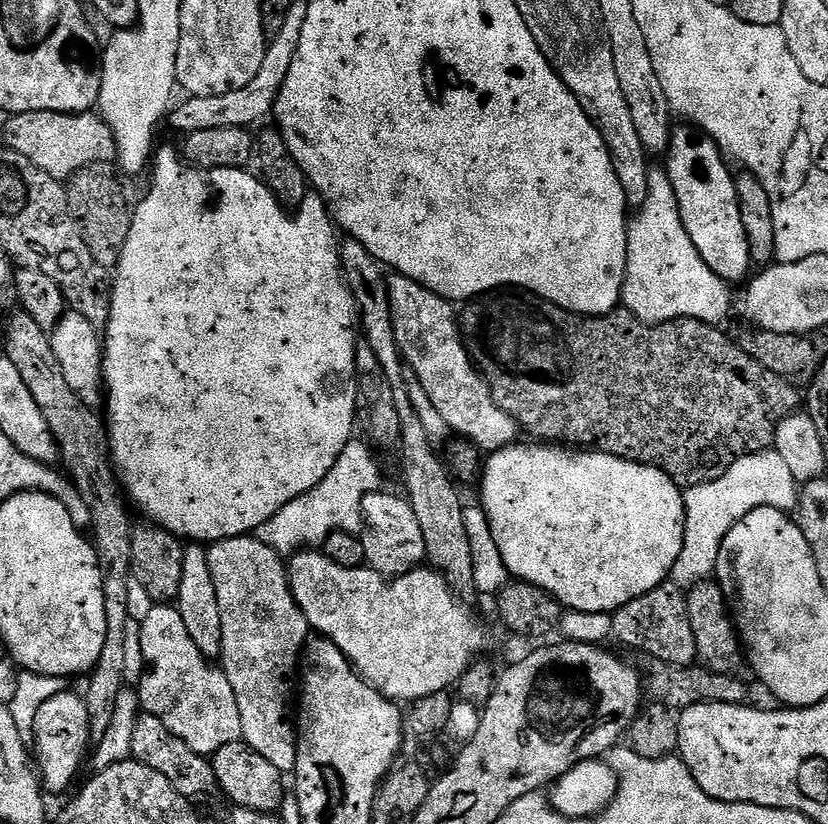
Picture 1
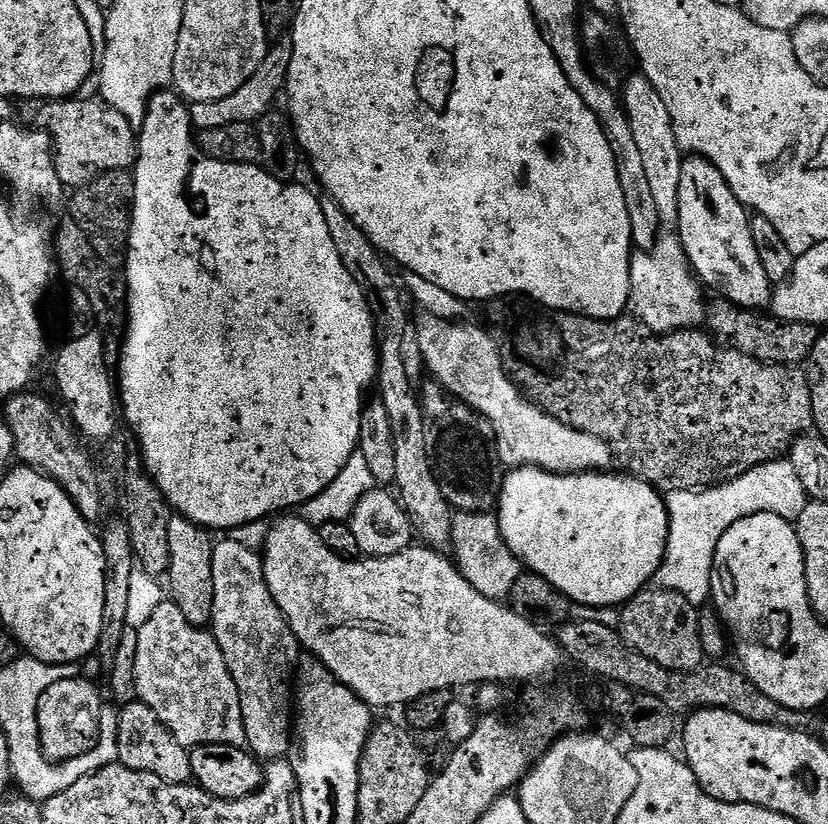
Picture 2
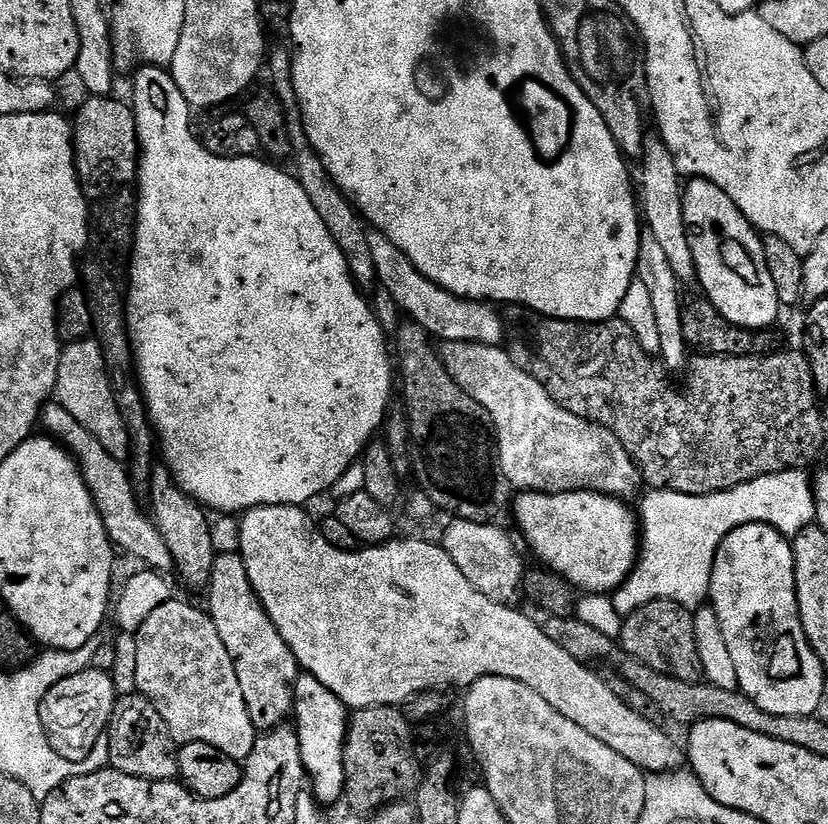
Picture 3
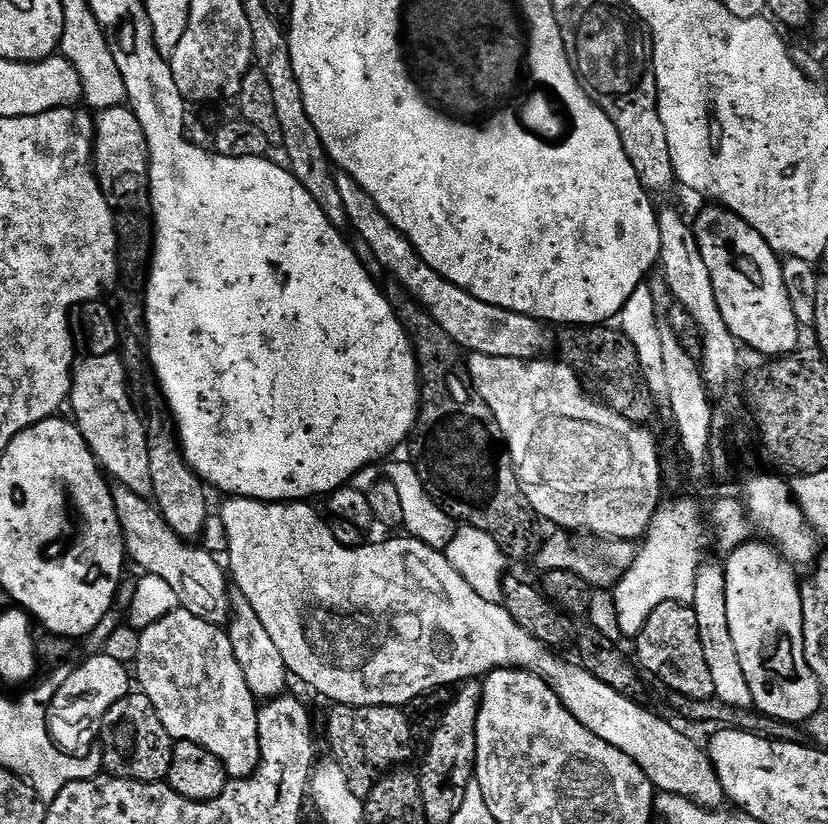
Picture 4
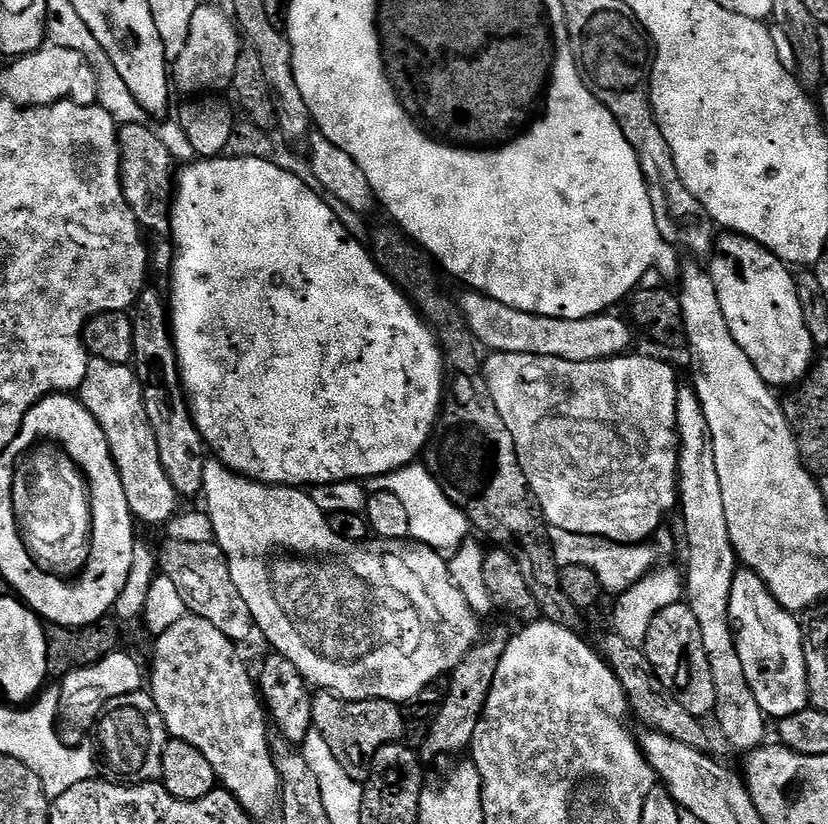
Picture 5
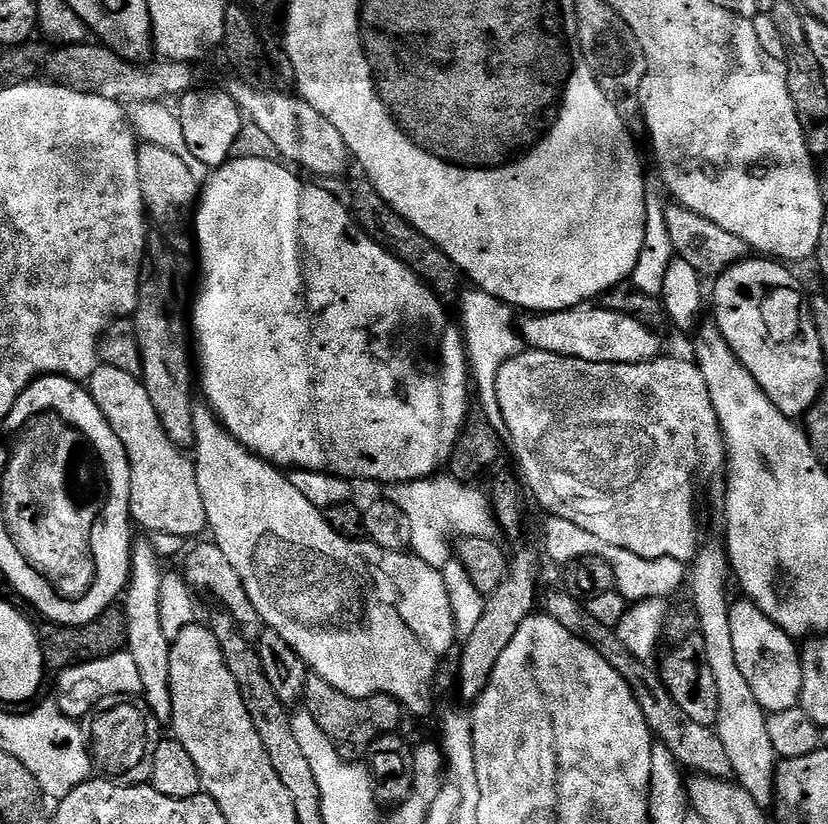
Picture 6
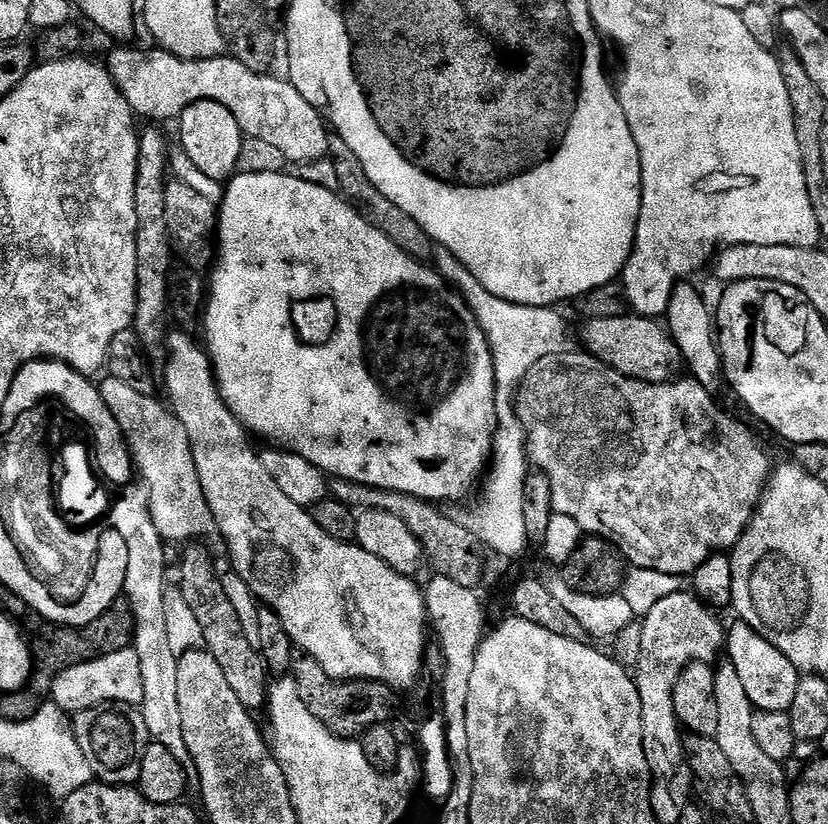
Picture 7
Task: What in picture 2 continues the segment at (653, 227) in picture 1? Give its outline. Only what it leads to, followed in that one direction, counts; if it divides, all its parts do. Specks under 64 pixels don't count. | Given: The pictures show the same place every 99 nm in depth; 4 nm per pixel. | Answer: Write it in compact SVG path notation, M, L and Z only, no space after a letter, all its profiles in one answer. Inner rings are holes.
M661 234L648 252L637 251L632 257L632 278L629 301L636 306L635 315L653 333L692 330L701 323L702 312L692 308L692 300L702 293L702 285L684 253L679 235Z

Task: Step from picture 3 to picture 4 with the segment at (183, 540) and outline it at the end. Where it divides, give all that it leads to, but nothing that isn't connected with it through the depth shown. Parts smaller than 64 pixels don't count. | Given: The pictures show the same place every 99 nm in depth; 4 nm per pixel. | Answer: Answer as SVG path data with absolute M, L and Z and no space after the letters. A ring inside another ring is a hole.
M145 387L142 392L145 402L148 403L148 412L146 408L146 446L148 447L148 454L150 456L151 499L154 501L156 509L162 514L166 526L170 526L170 530L174 530L174 534L182 537L183 540L192 542L197 539L196 535L199 537L205 531L210 515L207 496L209 493L206 491L204 481L200 479L200 475L184 461L184 454L180 450L180 441L176 434L176 425L169 419L170 413L165 405L164 397L159 387L151 387Z

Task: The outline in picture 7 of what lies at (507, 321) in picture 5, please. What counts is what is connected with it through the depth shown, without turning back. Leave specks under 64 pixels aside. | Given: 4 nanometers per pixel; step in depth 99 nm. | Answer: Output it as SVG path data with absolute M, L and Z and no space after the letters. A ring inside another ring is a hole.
M625 314L620 317L589 319L584 325L583 347L586 351L606 366L630 378L651 384L664 384L679 373L676 371L681 371L679 348L659 319Z

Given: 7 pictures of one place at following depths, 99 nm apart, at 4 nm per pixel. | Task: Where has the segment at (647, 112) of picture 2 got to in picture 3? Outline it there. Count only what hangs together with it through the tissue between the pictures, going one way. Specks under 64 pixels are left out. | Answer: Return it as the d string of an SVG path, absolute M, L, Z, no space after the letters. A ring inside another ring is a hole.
M648 134L644 137L644 154L639 157L640 180L638 176L638 207L642 213L643 223L647 231L654 234L654 238L662 246L667 261L670 262L674 274L682 282L696 280L694 256L690 254L690 244L684 233L684 215L682 214L682 177L676 159L670 154L659 135Z

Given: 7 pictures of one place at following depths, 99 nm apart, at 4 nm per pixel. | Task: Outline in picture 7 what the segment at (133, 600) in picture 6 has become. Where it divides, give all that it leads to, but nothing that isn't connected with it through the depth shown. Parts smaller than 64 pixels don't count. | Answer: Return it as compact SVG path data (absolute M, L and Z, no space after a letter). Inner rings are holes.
M133 482L113 499L110 513L110 526L126 542L126 582L123 595L132 607L134 614L134 634L131 648L138 654L138 663L142 669L142 702L138 706L142 718L146 718L146 730L155 743L166 746L174 758L185 770L192 768L192 759L186 750L186 738L182 738L182 710L178 707L178 657L170 650L168 631L166 630L166 594L169 589L164 585L168 580L168 556L164 553L166 541L158 534L154 518L150 518L148 491L143 483Z

